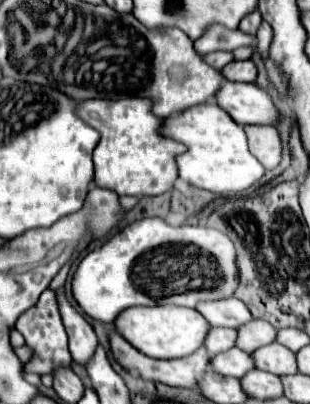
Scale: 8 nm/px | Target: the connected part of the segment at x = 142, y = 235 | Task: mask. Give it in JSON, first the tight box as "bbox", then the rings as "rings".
{"bbox":[71,219,239,323],"rings":[[[141,219],[127,225],[119,231],[113,239],[109,239],[103,247],[89,251],[83,261],[79,263],[71,293],[79,307],[93,319],[103,323],[113,323],[115,317],[135,305],[183,305],[195,307],[197,301],[207,299],[225,299],[231,297],[239,285],[239,273],[235,267],[235,247],[231,239],[211,227],[203,225],[185,225],[185,227],[171,227],[163,219]]]}

